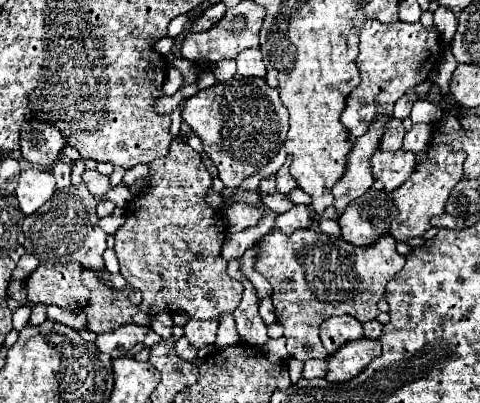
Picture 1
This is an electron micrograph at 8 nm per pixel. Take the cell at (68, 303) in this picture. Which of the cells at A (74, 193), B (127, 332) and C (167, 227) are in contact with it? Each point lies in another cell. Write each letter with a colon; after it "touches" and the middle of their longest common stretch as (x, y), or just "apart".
A: touches (65, 261)
B: apart
C: touches (85, 287)

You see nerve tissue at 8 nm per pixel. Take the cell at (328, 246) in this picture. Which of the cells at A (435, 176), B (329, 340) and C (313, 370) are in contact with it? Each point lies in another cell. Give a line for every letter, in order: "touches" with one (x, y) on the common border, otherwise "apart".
A: touches (392, 236)
B: touches (329, 317)
C: touches (315, 358)

